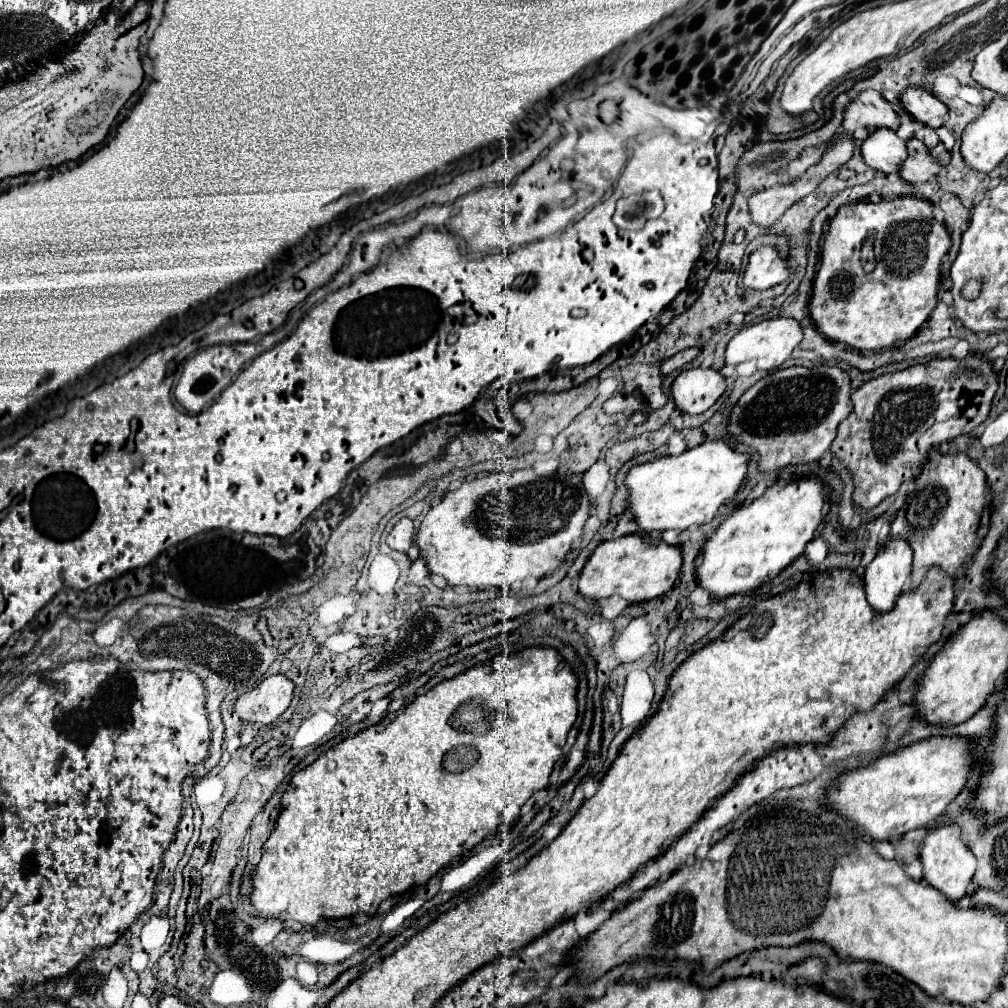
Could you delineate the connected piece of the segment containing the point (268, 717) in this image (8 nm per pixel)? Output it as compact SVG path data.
M282 674L268 676L254 690L242 694L234 710L246 722L272 724L292 702L294 698L294 682Z

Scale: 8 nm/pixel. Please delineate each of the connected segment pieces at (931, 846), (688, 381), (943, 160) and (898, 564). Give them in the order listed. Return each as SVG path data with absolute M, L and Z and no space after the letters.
M946 824L946 826L940 826L940 828L928 830L924 840L922 840L920 860L922 860L922 866L924 866L926 884L940 890L950 902L958 902L960 898L966 896L968 884L970 884L974 870L976 870L976 860L974 860L974 854L966 848L966 844L962 844L958 826Z
M712 368L684 370L672 384L672 398L676 408L686 414L706 412L726 390L726 380Z
M940 142L938 146L934 146L932 150L930 150L930 154L938 160L938 164L942 164L942 166L948 166L950 164L950 152L946 150L946 146Z
M888 538L866 566L864 582L870 606L876 612L886 612L894 606L904 586L910 582L912 550L906 538Z

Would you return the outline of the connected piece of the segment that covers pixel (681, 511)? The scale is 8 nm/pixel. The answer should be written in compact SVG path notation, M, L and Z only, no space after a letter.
M706 440L700 446L694 446L678 456L660 456L652 462L634 466L628 476L626 476L626 486L630 490L628 498L628 508L634 512L634 522L644 530L644 532L664 532L664 530L688 530L694 526L708 524L718 508L738 494L738 490L744 486L748 464L750 464L752 454L748 452L738 452L730 448L724 440Z

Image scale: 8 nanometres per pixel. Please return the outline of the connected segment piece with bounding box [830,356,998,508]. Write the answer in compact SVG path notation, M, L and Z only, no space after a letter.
M968 356L964 368L956 358L930 360L926 364L916 364L900 372L882 374L866 384L862 384L854 394L852 414L838 426L838 436L832 442L830 450L838 456L852 472L856 482L854 502L862 508L872 508L880 504L886 496L896 494L902 480L910 478L912 468L922 466L922 460L928 456L930 448L938 448L942 442L974 430L988 418L992 398L998 390L998 376L992 362L984 356Z

